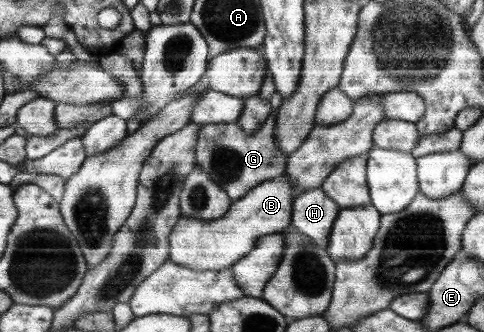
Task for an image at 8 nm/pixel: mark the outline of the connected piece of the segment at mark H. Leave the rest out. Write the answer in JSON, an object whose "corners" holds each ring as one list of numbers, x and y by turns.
{"corners":[[319,186,300,194,294,201,291,228,310,237,318,247,328,248,328,239,342,207]]}

